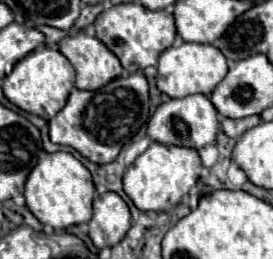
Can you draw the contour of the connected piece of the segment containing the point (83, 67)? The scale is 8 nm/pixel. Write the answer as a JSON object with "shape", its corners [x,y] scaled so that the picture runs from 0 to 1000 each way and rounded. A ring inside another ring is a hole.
{"shape":[[[308,124],[242,139],[220,154],[212,193],[271,255],[293,347],[366,347],[447,293],[440,232],[344,139],[315,139]]]}

